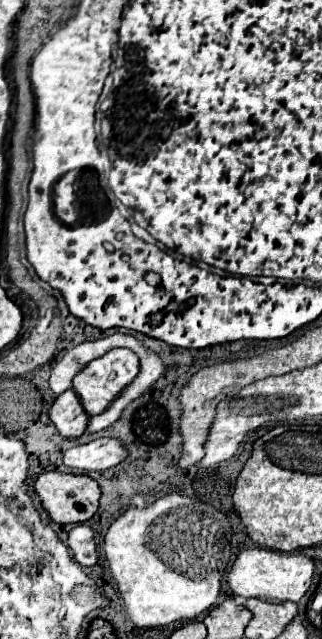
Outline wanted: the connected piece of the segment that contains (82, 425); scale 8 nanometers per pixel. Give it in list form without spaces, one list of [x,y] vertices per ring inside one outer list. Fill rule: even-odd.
[[[64,391],[56,397],[48,415],[62,437],[80,437],[86,429],[88,415],[72,391]]]

